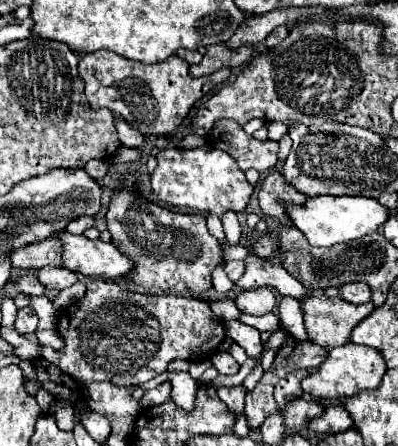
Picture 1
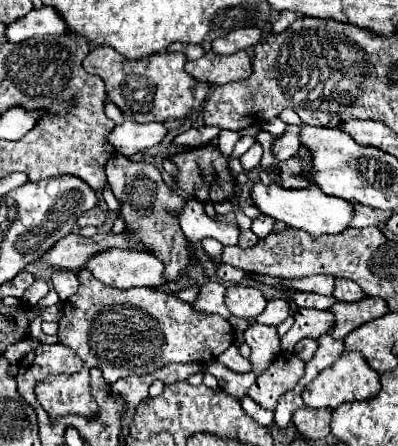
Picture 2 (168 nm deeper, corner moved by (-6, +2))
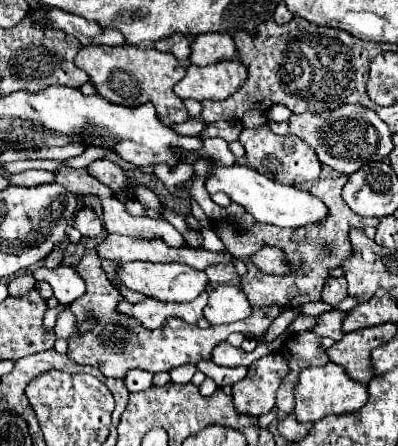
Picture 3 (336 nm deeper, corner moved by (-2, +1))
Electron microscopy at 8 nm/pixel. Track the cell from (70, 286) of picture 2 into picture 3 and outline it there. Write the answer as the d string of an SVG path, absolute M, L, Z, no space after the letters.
M39 266L33 272L33 276L35 276L35 280L47 280L53 286L55 298L61 304L71 304L79 296L85 294L85 282L77 274L77 270L73 270L71 266L59 266L55 270L49 270L45 266Z

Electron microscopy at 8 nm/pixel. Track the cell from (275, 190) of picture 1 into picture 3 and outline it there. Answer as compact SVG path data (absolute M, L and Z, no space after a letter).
M267 124L257 126L257 128L245 128L239 136L239 142L245 146L245 162L255 168L259 174L265 174L267 178L287 184L287 186L299 186L305 182L313 182L319 180L321 174L321 162L317 158L317 154L313 152L311 146L307 146L307 142L303 142L301 138L289 134L289 136L277 136L271 132L271 128Z

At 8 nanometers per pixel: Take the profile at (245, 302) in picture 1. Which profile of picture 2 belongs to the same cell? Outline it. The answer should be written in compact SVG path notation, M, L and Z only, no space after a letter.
M231 285L225 291L227 307L237 317L257 317L263 313L267 299L257 287L245 287L245 285Z

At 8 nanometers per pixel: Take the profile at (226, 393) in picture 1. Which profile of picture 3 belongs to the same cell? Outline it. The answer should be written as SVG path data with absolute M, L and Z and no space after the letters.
M199 360L195 366L197 366L207 378L213 378L219 388L221 388L221 386L233 386L235 382L243 380L245 374L247 374L247 368L243 368L243 366L235 366L235 368L217 366L217 364L213 364L211 360Z

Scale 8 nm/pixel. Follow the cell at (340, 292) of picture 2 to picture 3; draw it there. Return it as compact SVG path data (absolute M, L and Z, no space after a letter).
M327 278L325 286L323 286L323 292L321 292L321 300L331 304L331 306L337 306L345 296L347 296L345 278Z

